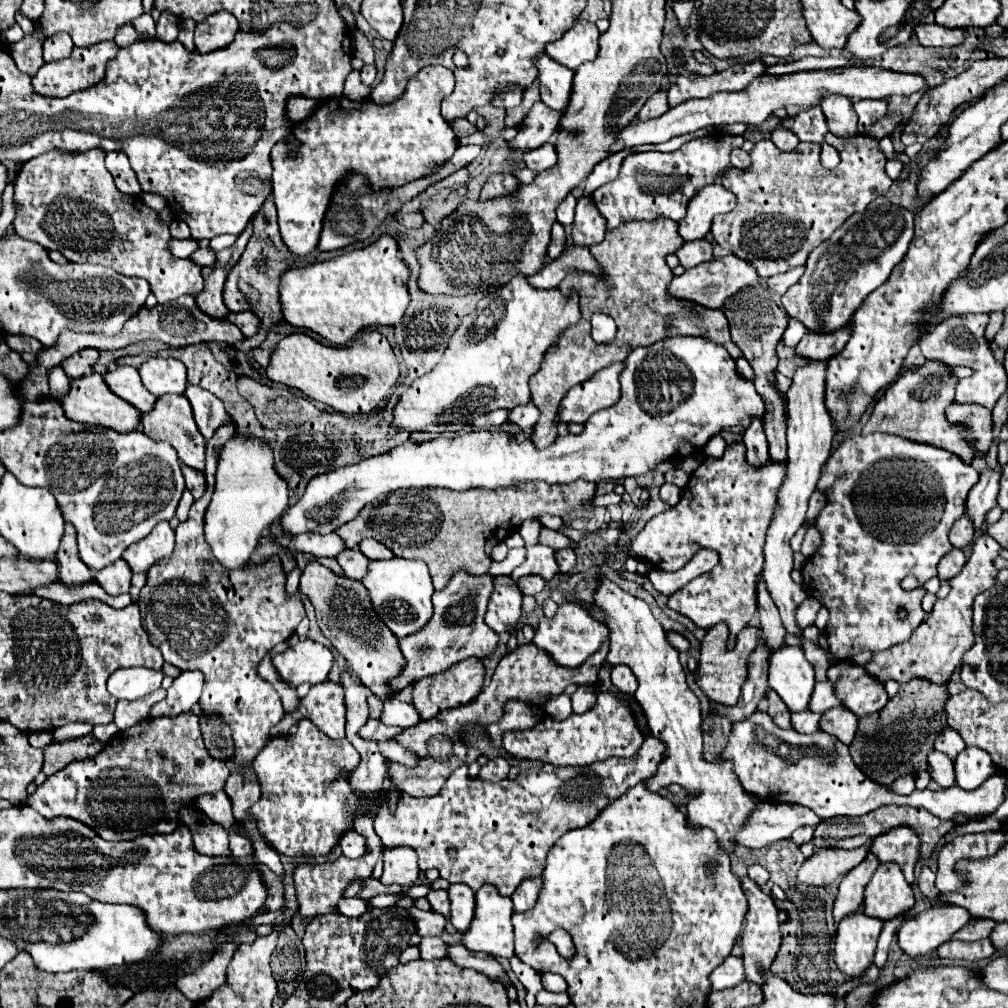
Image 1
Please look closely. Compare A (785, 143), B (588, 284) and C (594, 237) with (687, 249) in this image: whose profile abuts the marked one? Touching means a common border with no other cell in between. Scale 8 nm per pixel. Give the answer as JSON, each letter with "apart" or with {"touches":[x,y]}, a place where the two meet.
{"A":"apart","B":{"touches":[679,247]},"C":"apart"}

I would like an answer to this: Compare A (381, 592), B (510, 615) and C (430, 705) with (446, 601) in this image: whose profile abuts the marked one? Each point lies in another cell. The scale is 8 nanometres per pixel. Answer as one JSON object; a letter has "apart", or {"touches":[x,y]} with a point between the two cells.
{"A":{"touches":[427,621]},"B":{"touches":[486,610]},"C":{"touches":[448,668]}}

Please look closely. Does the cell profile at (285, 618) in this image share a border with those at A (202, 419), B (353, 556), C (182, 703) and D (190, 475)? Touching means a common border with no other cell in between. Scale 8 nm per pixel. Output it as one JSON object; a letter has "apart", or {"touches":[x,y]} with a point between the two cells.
{"A":{"touches":[218,427]},"B":"apart","C":{"touches":[203,682]},"D":{"touches":[205,486]}}

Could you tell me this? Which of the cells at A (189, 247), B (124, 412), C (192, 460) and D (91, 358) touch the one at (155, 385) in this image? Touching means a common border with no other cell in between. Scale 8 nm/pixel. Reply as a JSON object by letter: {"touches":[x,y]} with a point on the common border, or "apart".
{"A":"apart","B":"apart","C":{"touches":[170,394]},"D":"apart"}

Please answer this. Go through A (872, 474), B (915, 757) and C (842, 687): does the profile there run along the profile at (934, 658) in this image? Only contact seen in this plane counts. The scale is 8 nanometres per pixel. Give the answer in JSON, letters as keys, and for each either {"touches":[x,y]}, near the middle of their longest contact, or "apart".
{"A":{"touches":[903,641]},"B":{"touches":[926,678]},"C":{"touches":[873,675]}}

